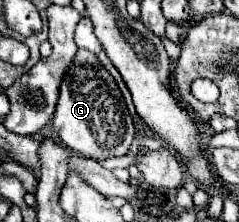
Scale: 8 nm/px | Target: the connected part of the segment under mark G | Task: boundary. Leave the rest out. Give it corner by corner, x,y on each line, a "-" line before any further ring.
76,51
70,67
66,69
52,125
64,147
86,157
122,157
128,153
136,135
132,117
114,77
90,51

